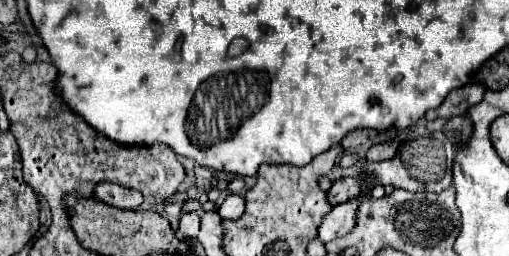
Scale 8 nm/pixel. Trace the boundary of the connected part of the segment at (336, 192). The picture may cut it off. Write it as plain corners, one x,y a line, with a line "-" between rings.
338,179
332,183
328,191
330,205
340,205
344,201
354,199
360,193
360,181
358,179

